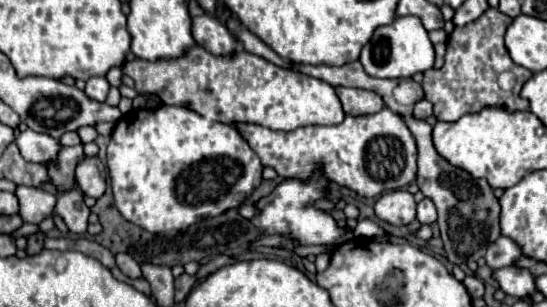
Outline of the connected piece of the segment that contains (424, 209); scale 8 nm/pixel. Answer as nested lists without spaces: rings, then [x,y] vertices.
[[[424,198],[420,204],[418,204],[418,222],[420,224],[432,224],[436,222],[436,206],[432,204],[432,200]]]

